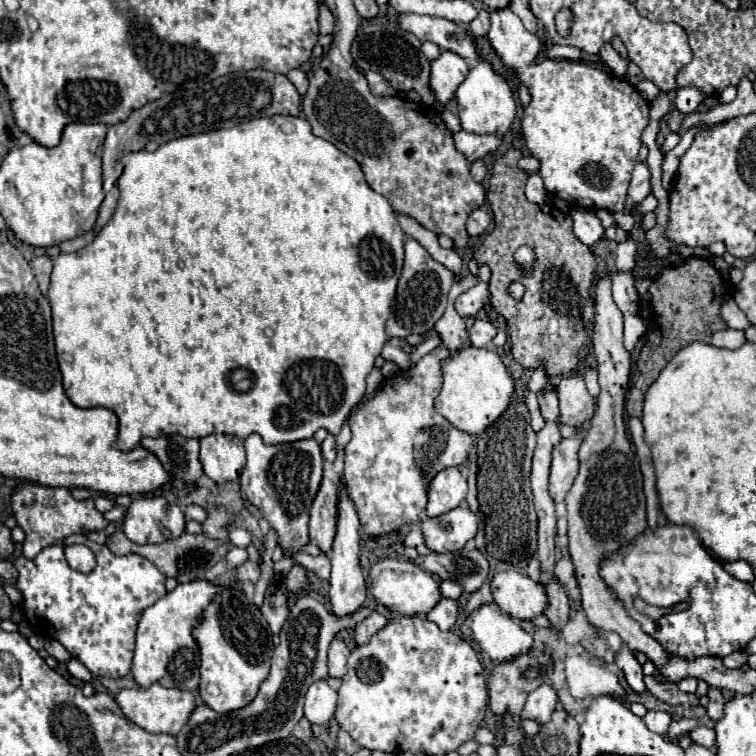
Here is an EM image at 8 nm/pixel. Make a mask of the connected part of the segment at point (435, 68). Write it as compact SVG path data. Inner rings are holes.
M441 50L441 56L431 62L431 76L429 76L429 88L435 96L433 108L437 112L445 110L451 98L455 96L457 86L465 80L469 72L469 66L463 58L457 54L451 54L449 50Z

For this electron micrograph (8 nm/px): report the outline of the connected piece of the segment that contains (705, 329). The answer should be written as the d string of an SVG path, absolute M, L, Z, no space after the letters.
M689 258L685 264L675 268L663 268L663 272L651 284L651 306L657 314L655 330L647 338L645 348L637 360L637 370L633 374L633 386L629 390L629 402L625 402L629 416L641 416L643 396L647 388L655 382L665 364L687 344L691 342L711 342L711 334L727 328L721 320L721 304L723 304L723 286L719 272L705 258Z

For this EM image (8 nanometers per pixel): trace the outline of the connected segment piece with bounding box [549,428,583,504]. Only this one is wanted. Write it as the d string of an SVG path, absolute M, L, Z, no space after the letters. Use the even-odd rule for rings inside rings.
M577 428L575 438L565 438L559 446L553 450L553 464L551 464L551 478L549 478L549 492L553 502L563 502L567 490L571 488L571 482L575 480L575 474L579 470L579 460L577 460L577 450L579 442L583 438L581 428Z

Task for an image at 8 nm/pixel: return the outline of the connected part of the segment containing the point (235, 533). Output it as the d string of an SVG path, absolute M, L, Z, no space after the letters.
M229 526L229 532L231 532L231 542L239 548L247 548L251 544L251 534L243 528L237 528L237 526Z

